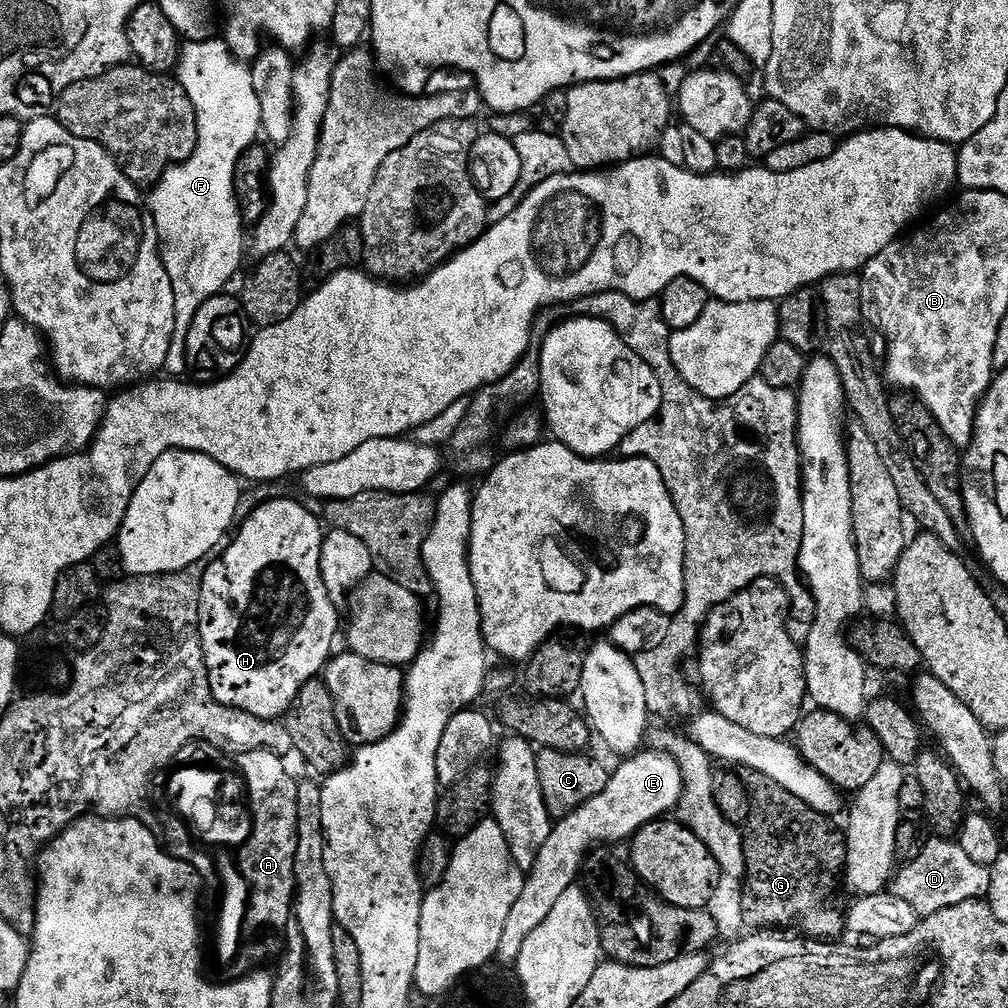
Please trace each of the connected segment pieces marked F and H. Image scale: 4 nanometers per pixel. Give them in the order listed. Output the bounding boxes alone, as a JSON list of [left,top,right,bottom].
[[150,43,260,325],[200,500,336,721]]

